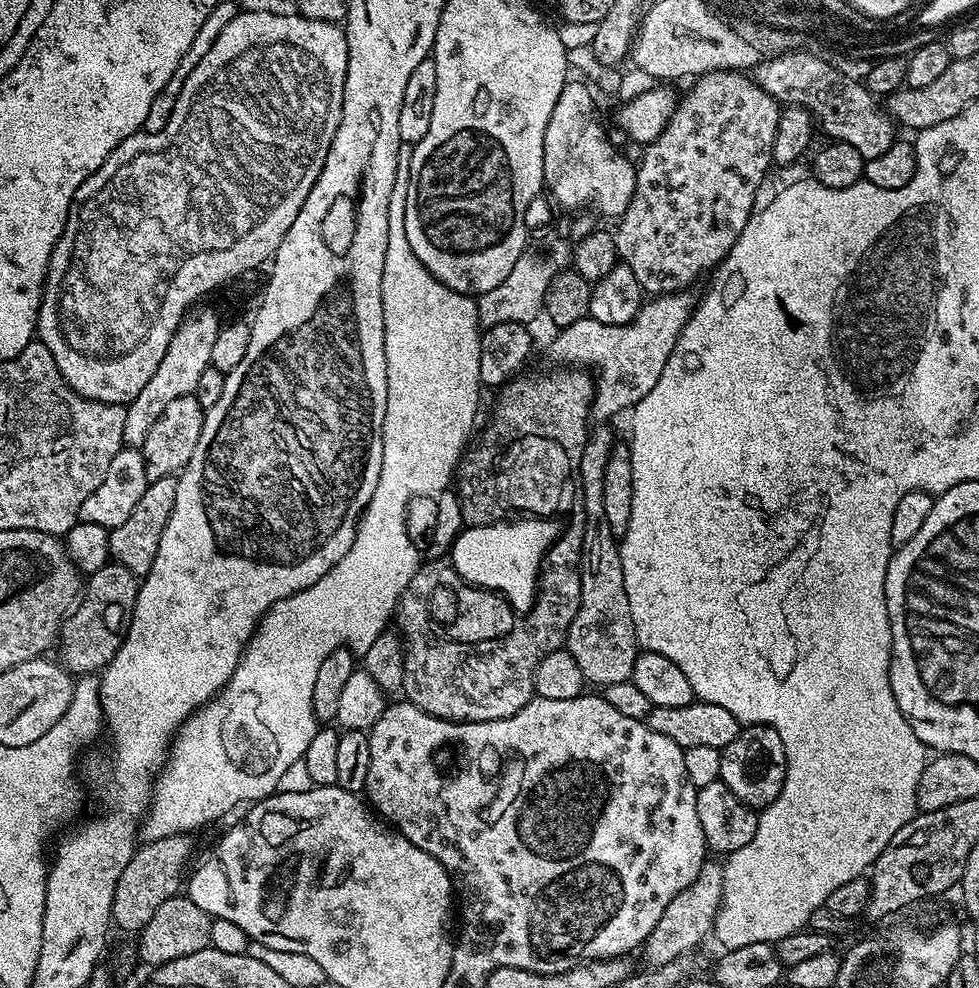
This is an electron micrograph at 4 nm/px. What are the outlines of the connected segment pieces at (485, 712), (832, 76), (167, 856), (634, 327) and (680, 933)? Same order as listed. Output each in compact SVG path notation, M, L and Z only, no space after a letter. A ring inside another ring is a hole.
M576 508L576 516L572 516L572 530L576 530L576 544L572 548L576 552L568 552L568 578L556 578L548 576L548 582L539 582L533 606L523 618L517 619L509 633L492 641L482 641L477 644L460 644L449 638L435 640L432 637L434 621L431 612L433 593L442 588L440 582L439 561L427 561L415 572L414 578L410 578L410 586L402 594L402 598L396 607L394 617L395 627L402 637L404 649L404 686L402 689L407 703L426 710L426 714L437 716L443 720L465 720L466 722L490 722L510 718L522 710L522 706L529 704L533 698L536 687L534 686L534 674L538 670L538 664L546 654L565 647L568 639L568 627L574 622L574 614L578 614L580 595L582 594L582 578L580 577L580 555L582 554L582 542L584 535L580 533L580 508Z
M802 50L790 57L764 60L754 68L754 79L762 90L766 90L781 105L797 104L811 112L817 121L828 124L832 120L832 104L848 104L848 136L846 143L854 146L866 161L878 158L898 139L898 128L891 116L882 107L881 101L872 91L864 87L859 79L843 76L832 64L811 56L811 51Z
M183 834L150 840L137 847L130 862L126 862L126 870L122 870L122 878L118 878L118 886L114 886L112 924L115 927L120 927L124 932L139 934L146 922L154 918L158 906L181 891L186 876L184 867L192 856L192 839L191 835Z
M691 291L666 292L662 296L652 296L641 304L640 312L629 324L610 326L606 322L598 322L585 318L570 326L559 329L552 344L560 355L559 363L564 366L575 366L581 370L594 371L596 394L592 398L592 416L597 421L608 422L611 416L619 412L627 413L635 408L650 390L662 378L662 370L666 370L666 362L692 316L692 310L698 300Z
M705 863L698 878L694 878L694 882L690 882L690 886L686 886L686 890L682 890L682 894L678 894L678 898L674 898L670 906L666 906L666 914L658 918L658 926L654 926L654 930L642 945L645 965L657 968L666 962L674 962L674 958L699 949L703 945L700 943L707 936L709 939L713 935L724 893L724 869L719 863L712 863Z

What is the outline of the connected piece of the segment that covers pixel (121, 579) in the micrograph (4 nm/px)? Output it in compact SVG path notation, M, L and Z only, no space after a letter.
M110 562L102 566L102 570L91 573L87 577L82 599L73 611L65 615L60 625L59 663L73 674L96 674L103 670L122 646L134 614L136 595L139 593L138 578L126 570L126 566Z

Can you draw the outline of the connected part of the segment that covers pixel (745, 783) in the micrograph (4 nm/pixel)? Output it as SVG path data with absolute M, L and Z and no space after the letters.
M749 724L741 727L738 738L730 742L721 751L722 770L719 780L748 808L763 810L769 808L782 794L782 786L786 782L788 759L786 746L782 746L782 738L778 738L778 730L765 724Z

